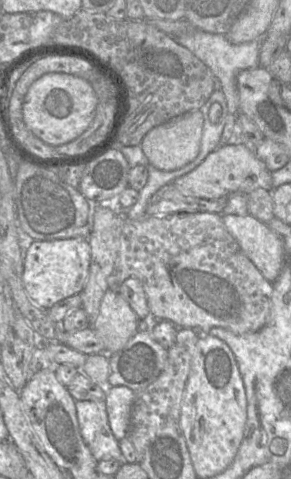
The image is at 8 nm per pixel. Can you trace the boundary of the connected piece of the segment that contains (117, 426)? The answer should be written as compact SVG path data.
M106 386L108 422L117 441L128 435L135 399L136 393L126 386Z

